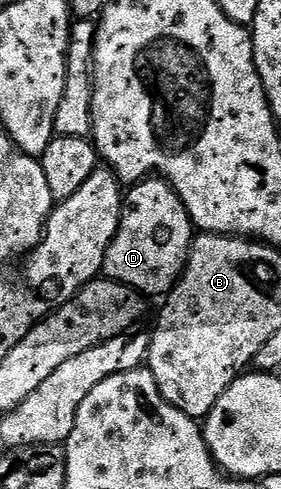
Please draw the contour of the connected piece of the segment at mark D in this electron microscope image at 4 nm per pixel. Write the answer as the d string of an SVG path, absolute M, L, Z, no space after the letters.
M149 178L133 184L124 192L124 209L120 212L120 225L114 234L114 242L106 250L103 275L134 289L145 297L167 297L172 287L180 281L188 264L188 251L192 249L194 225L186 206L167 180Z

